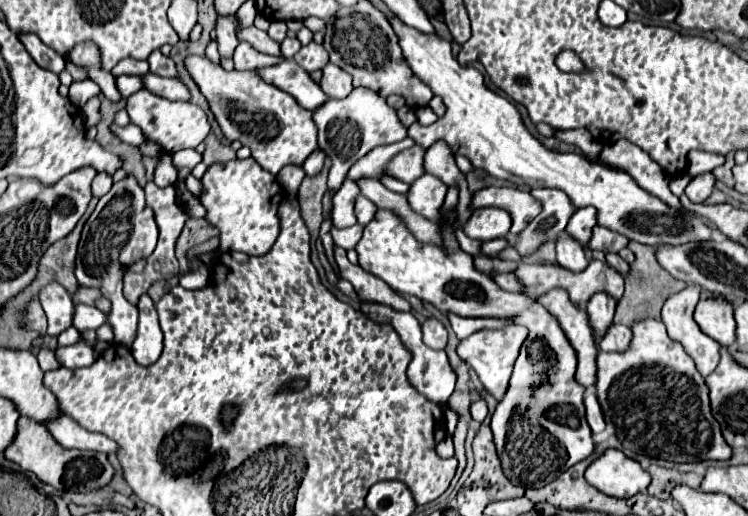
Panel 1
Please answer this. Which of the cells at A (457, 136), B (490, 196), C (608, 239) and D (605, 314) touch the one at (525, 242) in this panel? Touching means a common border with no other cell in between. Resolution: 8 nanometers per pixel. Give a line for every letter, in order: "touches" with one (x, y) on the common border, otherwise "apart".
A: touches (558, 190)
B: touches (535, 216)
C: apart
D: apart

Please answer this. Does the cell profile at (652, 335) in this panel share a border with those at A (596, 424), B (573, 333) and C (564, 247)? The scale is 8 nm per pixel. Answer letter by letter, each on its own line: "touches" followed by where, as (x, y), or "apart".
A: touches (599, 405)
B: touches (596, 368)
C: apart

